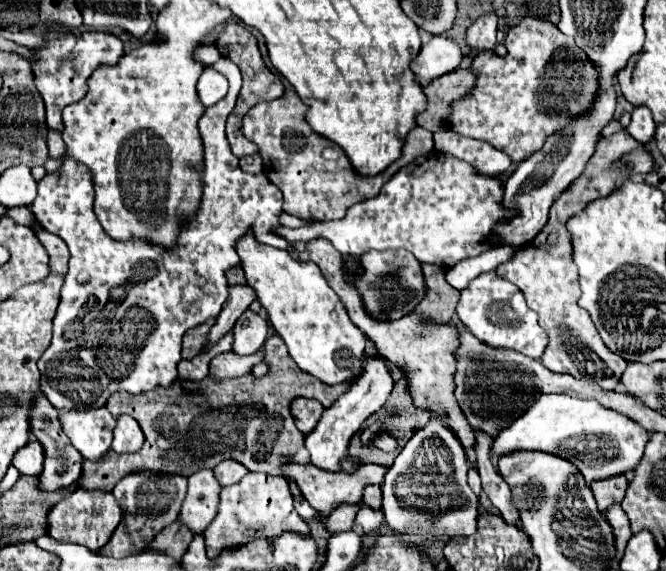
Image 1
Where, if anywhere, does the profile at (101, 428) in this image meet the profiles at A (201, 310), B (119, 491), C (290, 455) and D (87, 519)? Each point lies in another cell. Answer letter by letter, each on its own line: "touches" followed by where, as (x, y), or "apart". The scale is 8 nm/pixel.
A: touches (81, 409)
B: apart
C: touches (97, 458)
D: apart

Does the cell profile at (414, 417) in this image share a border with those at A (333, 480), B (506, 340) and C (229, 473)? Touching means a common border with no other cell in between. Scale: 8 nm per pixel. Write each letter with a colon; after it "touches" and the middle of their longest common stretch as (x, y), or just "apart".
A: apart
B: apart
C: apart

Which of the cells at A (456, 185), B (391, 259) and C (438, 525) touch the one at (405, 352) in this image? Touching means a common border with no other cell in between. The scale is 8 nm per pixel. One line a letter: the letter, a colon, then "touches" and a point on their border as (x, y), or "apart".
A: touches (330, 242)
B: touches (370, 314)
C: touches (455, 435)

